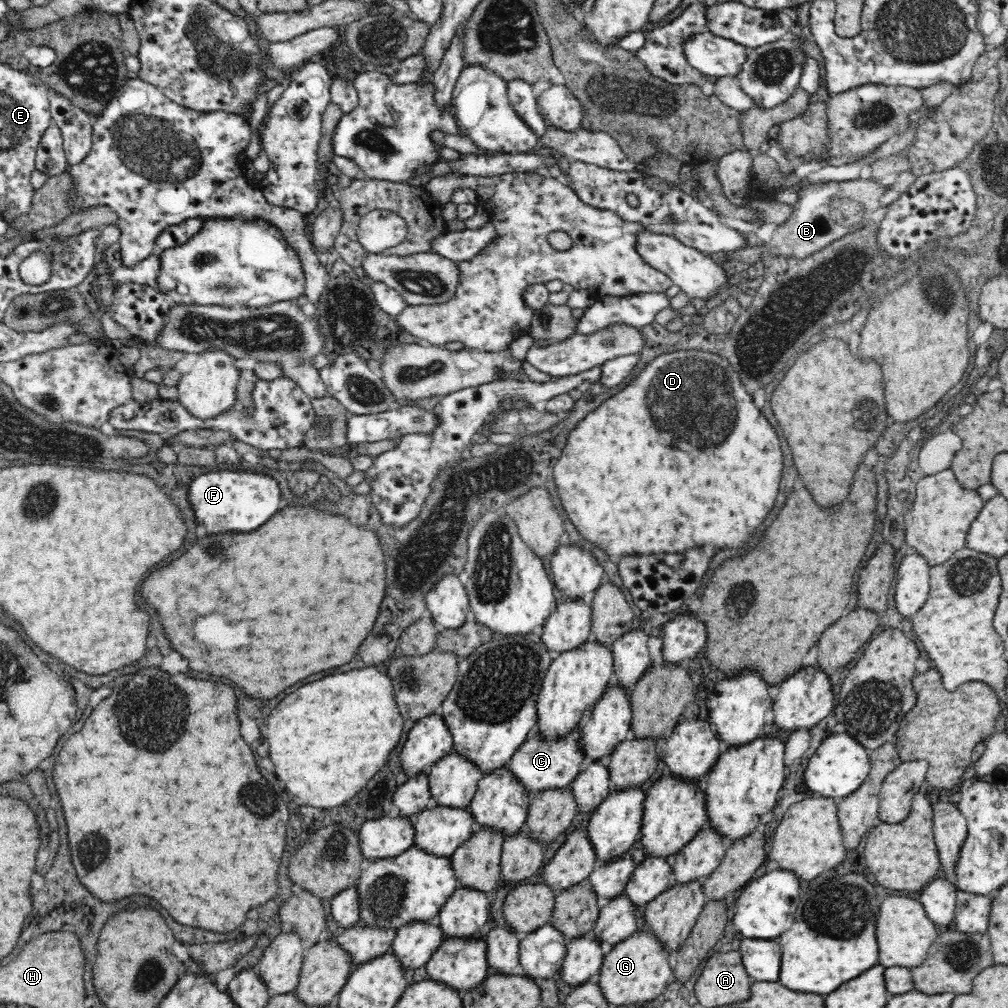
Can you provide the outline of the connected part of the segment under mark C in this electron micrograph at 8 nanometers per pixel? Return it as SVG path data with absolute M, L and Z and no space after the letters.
M594 704L590 705L592 705L592 708L588 708L582 714L578 726L568 736L562 736L558 740L546 740L545 736L541 736L539 732L534 730L526 742L516 750L514 756L510 758L509 769L517 780L524 785L524 789L528 793L536 795L548 790L568 789L576 776L582 771L588 760L581 749L581 728L591 717L591 710L594 708Z

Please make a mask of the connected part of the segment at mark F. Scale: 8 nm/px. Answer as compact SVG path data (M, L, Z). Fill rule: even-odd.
M255 469L252 471L209 471L194 477L189 486L190 501L196 524L206 528L208 534L224 534L224 532L252 532L260 528L260 524L268 522L282 506L282 496L278 483L268 475L262 475Z

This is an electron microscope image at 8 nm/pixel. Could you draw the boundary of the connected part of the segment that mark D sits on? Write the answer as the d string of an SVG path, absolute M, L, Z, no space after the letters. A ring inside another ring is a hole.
M692 348L692 350L682 349L674 352L666 352L666 354L660 354L660 356L656 356L654 360L650 360L650 362L648 362L648 366L645 366L643 370L640 371L635 380L631 381L623 390L606 399L594 411L588 413L577 424L577 427L570 431L562 454L554 466L554 480L556 482L556 488L558 488L558 496L560 497L560 502L568 515L568 519L572 521L572 524L582 535L582 538L604 550L612 561L620 560L622 557L632 557L633 555L652 555L661 553L684 555L689 549L692 549L692 546L694 546L694 549L702 548L702 546L712 546L712 548L716 548L716 550L726 550L726 548L744 548L744 546L752 540L754 532L758 530L756 526L760 526L760 524L766 520L766 516L770 514L770 510L772 510L772 506L774 506L774 502L776 502L776 496L778 496L778 484L780 484L780 476L782 476L782 462L784 462L784 460L782 460L780 442L778 442L778 436L776 436L774 428L766 422L766 418L764 418L764 416L760 416L762 412L754 406L752 396L746 392L746 388L742 386L742 382L740 382L740 380L738 380L738 376L736 376L736 372L732 370L732 366L730 366L724 358L720 358L720 356L720 354L704 352L698 348Z

